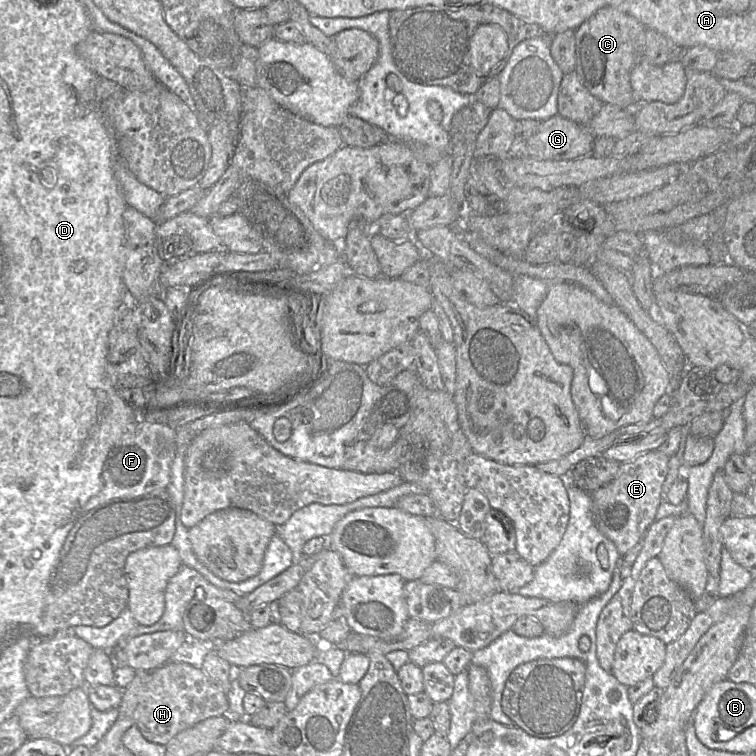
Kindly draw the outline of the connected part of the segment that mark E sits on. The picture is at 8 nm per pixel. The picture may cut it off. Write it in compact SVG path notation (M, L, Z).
M658 449L640 454L633 460L622 463L618 474L609 484L590 494L594 524L615 544L621 556L643 539L649 526L656 521L669 460L670 457Z

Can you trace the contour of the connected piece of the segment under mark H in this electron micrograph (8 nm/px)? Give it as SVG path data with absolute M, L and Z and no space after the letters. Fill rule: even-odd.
M169 661L149 674L149 682L134 711L134 724L148 741L166 746L178 733L197 723L229 713L227 694L217 687L201 667L191 664Z

